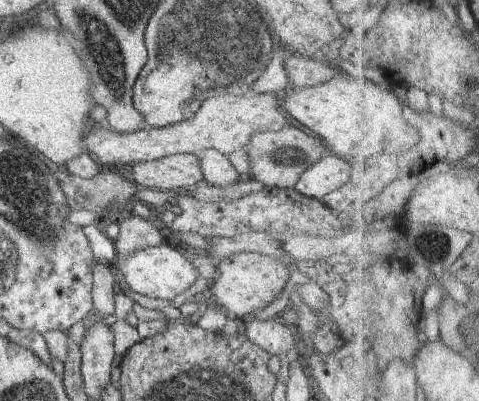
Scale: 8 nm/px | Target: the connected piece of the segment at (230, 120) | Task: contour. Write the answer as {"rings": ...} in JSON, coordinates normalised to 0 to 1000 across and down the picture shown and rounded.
{"rings":[[[516,234],[520,242],[503,247],[428,247],[411,277],[397,297],[372,304],[370,309],[351,312],[336,322],[324,322],[305,312],[290,327],[269,332],[240,332],[232,327],[219,307],[203,309],[190,304],[188,327],[173,344],[173,372],[186,379],[194,394],[217,416],[234,416],[265,424],[265,419],[292,401],[324,401],[342,392],[367,384],[407,384],[426,374],[451,374],[463,387],[478,389],[482,382],[499,379],[518,367],[524,357],[526,339],[534,332],[576,332],[601,312],[595,287],[589,287],[585,272],[589,237],[585,234]]]}

